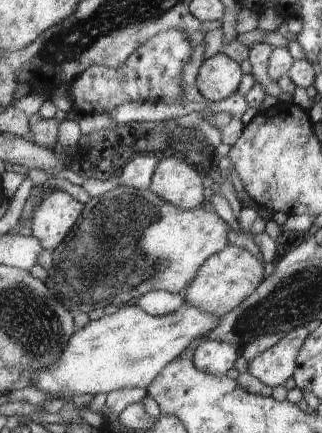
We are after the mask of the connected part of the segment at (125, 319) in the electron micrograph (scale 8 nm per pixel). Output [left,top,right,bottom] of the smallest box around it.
[31,303,221,398]

